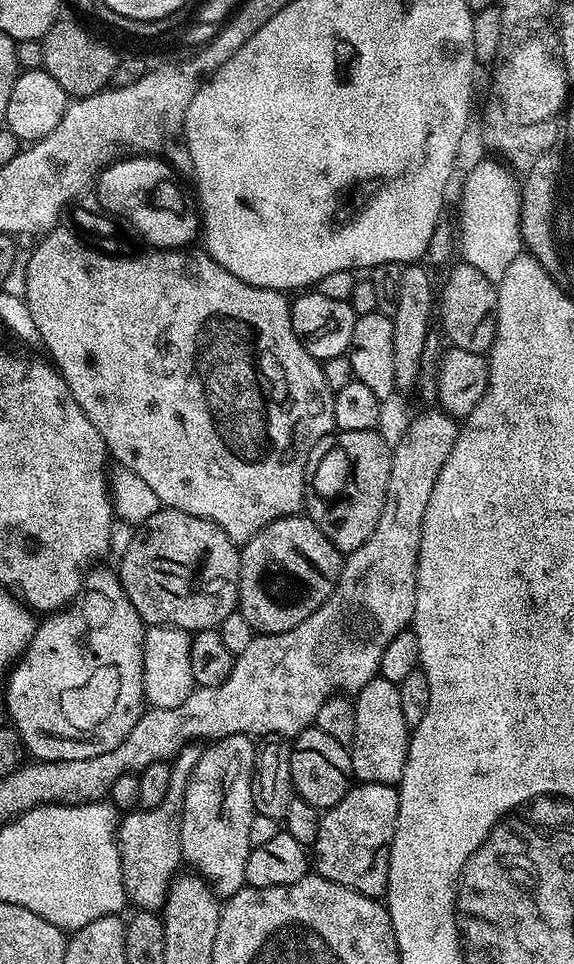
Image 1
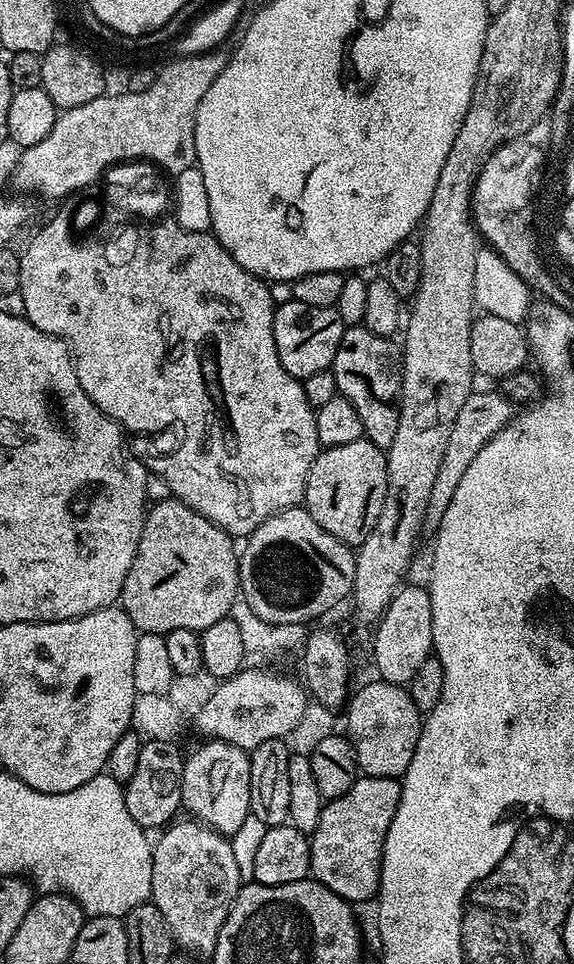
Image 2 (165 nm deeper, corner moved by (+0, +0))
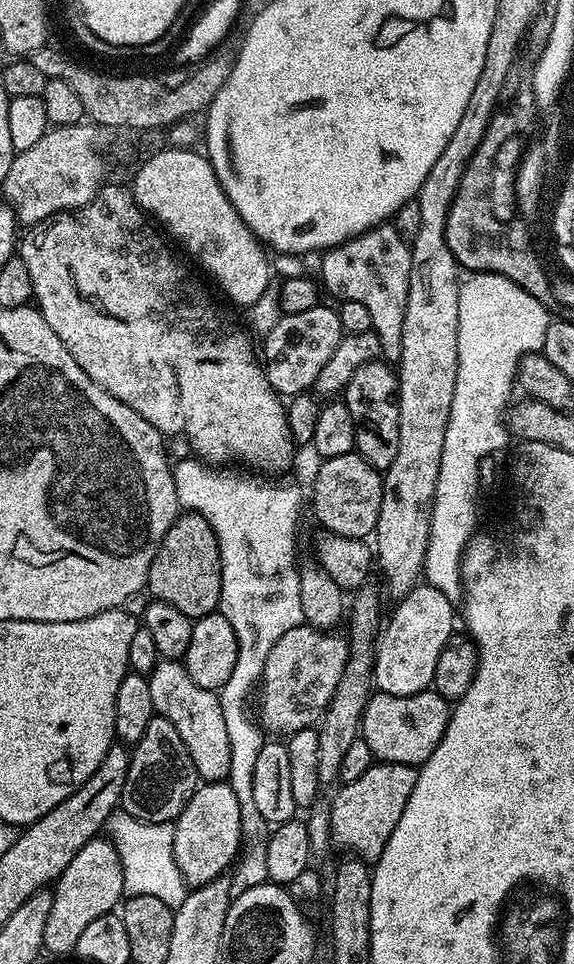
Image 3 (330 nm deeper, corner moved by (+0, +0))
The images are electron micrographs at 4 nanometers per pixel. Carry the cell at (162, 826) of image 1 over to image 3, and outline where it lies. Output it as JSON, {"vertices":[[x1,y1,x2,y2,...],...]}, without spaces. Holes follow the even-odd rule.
{"vertices":[[301,626,294,630,286,630,286,634,282,634,278,642,274,642,258,677,258,724,265,733,281,732,281,737,287,738,298,730,313,727,328,709,334,686,342,676,348,657,345,637,332,635,336,634]]}

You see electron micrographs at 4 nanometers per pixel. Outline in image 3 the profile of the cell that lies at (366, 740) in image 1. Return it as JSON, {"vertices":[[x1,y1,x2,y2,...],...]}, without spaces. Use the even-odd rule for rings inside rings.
{"vertices":[[435,690,419,692,413,696,399,696,398,694,386,694,385,692,373,691,368,705,364,711,364,717,360,723,360,736,366,742,366,746,372,751,377,761,385,764,410,764,419,766,424,764,434,754,434,746,442,738,442,734,448,725,450,715,449,701,441,698]]}

